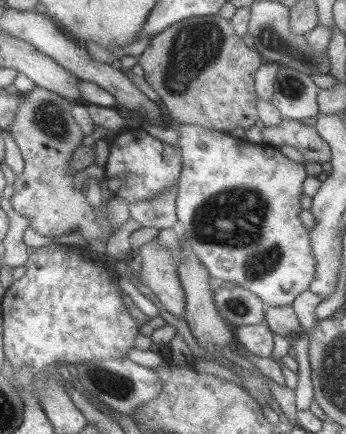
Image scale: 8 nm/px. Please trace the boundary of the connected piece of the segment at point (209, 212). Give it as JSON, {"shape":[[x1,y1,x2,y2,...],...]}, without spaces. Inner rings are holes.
{"shape":[[171,124,179,132,176,147,182,158,182,169,177,184,174,208,179,235,190,247,190,251,199,259,199,262,207,269,208,275,213,281,217,283,227,281,234,283,235,286,241,286,250,291,251,294,257,295,266,307,290,306,299,294,308,290,309,283,314,277,314,258,311,254,308,230,301,225,298,217,298,213,302,210,299,207,299,195,302,193,302,182,307,176,303,163,296,163,287,159,278,147,269,143,250,143,247,140,231,136,227,132,214,131,197,125]]}

